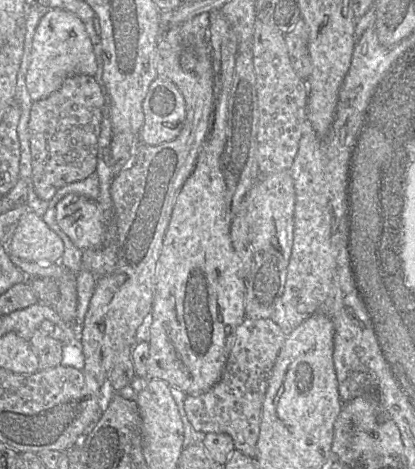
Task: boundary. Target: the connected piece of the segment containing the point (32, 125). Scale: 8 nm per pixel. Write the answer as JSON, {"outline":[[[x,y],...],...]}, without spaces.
{"outline":[[[72,75],[68,77],[62,84],[62,86],[43,100],[38,100],[32,103],[30,109],[30,117],[28,121],[29,131],[29,143],[31,150],[31,163],[32,163],[32,183],[33,188],[39,199],[44,201],[50,201],[56,192],[73,182],[82,181],[88,178],[92,173],[96,171],[97,167],[97,143],[101,130],[101,121],[103,116],[104,95],[97,84],[96,80],[92,76],[87,75]]]}

